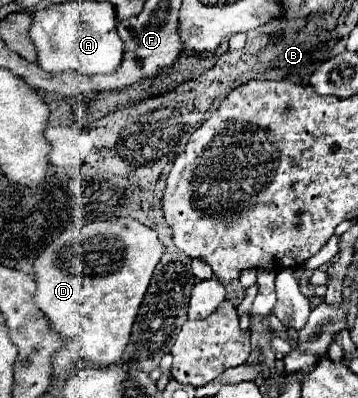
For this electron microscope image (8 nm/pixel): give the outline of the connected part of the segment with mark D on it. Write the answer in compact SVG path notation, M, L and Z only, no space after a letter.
M116 218L116 220L94 220L84 226L74 226L60 234L36 260L34 276L38 290L34 302L46 314L54 330L68 338L68 344L54 356L54 382L64 380L74 370L84 364L92 366L110 366L120 360L128 340L130 330L138 312L138 306L148 290L152 272L164 254L154 230L136 222L134 218Z

